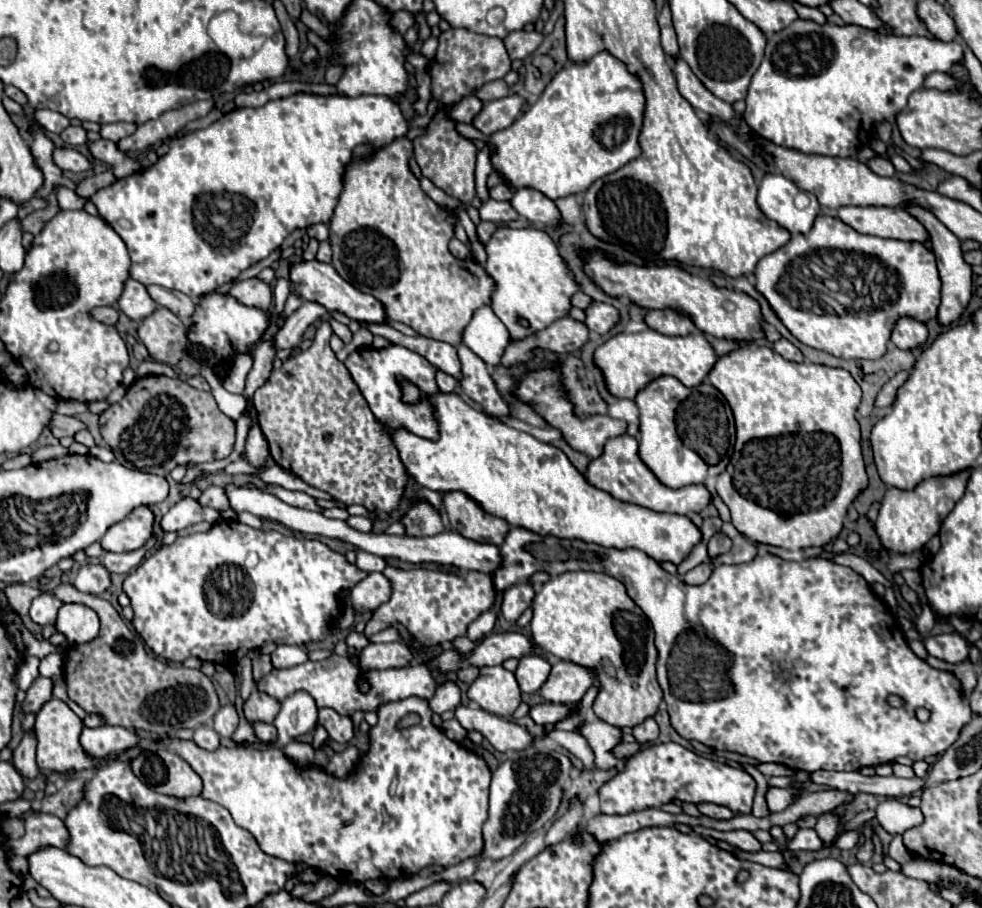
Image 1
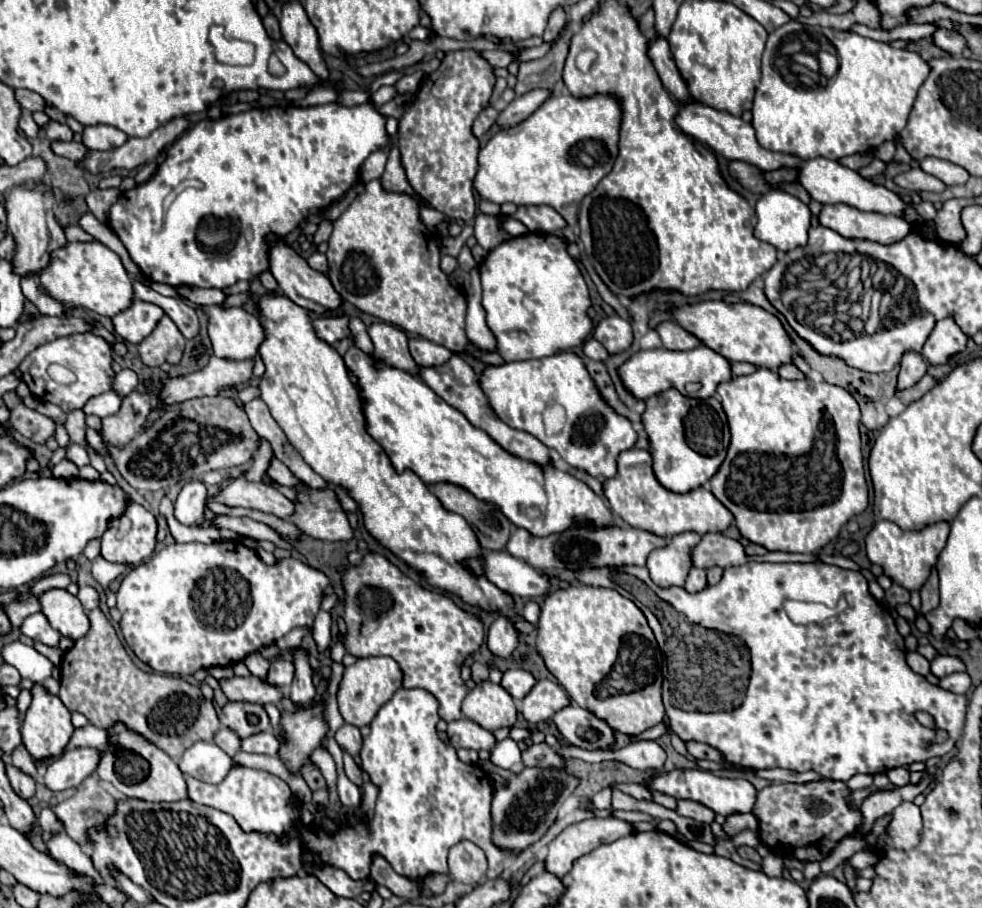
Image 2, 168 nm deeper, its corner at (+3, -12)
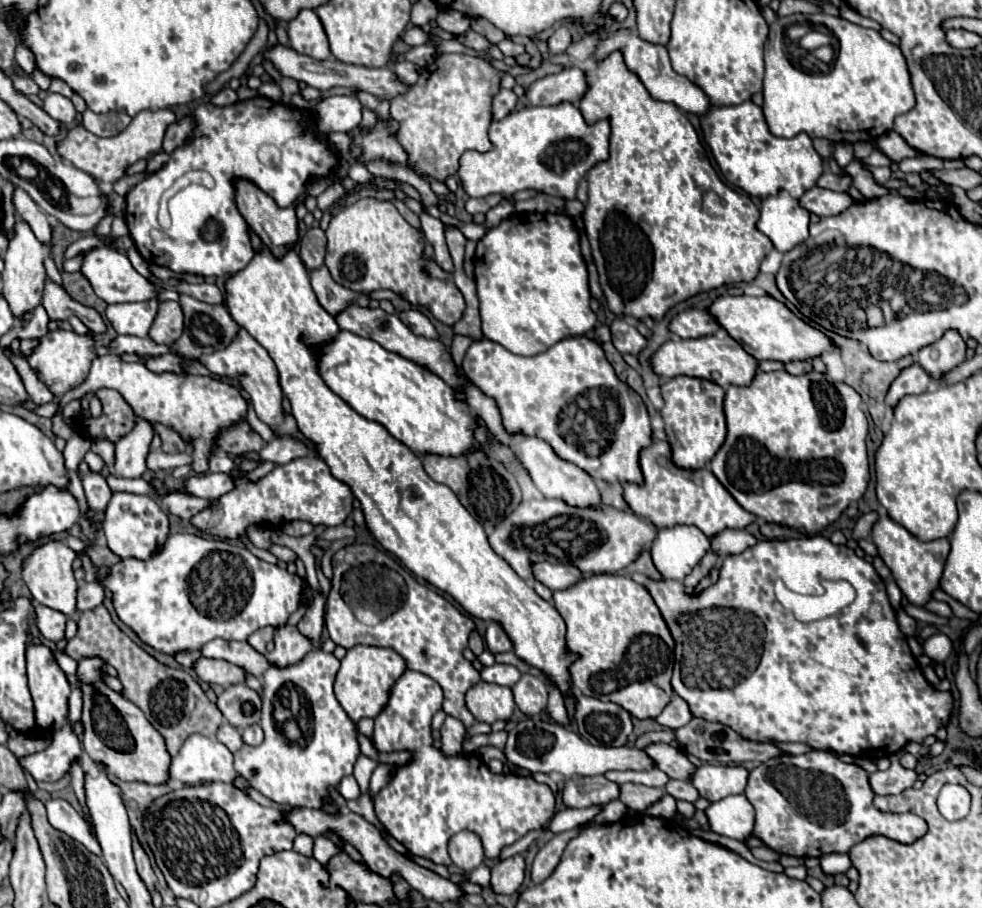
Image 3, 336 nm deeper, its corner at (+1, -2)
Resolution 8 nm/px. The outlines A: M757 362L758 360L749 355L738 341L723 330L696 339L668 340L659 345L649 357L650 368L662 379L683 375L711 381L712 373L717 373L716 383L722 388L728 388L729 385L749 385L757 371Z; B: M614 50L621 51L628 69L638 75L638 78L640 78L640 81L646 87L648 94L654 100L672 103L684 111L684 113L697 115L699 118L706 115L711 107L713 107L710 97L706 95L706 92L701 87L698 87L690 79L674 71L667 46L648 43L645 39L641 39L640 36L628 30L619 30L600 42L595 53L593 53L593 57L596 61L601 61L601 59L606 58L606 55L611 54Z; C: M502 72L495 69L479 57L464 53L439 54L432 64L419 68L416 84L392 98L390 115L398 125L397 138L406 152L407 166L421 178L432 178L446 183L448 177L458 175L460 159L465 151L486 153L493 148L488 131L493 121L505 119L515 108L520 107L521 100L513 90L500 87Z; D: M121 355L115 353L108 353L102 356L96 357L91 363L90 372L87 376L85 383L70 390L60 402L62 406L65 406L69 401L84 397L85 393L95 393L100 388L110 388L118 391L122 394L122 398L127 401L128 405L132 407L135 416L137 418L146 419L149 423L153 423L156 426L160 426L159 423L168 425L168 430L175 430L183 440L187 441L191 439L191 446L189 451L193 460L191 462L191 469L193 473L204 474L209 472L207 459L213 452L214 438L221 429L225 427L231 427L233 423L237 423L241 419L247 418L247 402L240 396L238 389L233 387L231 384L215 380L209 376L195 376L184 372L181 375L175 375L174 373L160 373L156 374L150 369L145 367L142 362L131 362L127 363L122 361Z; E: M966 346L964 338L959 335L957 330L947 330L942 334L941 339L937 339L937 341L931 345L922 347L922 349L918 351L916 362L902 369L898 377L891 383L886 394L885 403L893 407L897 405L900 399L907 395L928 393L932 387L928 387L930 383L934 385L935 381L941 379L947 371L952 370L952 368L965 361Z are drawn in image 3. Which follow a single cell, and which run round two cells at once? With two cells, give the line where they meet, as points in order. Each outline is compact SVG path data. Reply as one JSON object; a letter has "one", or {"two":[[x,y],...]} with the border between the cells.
{"A":"one","B":"one","C":{"two":[[500,88],[491,99],[490,113],[493,120]]},"D":"one","E":{"two":[[916,362],[932,377],[934,382]]}}

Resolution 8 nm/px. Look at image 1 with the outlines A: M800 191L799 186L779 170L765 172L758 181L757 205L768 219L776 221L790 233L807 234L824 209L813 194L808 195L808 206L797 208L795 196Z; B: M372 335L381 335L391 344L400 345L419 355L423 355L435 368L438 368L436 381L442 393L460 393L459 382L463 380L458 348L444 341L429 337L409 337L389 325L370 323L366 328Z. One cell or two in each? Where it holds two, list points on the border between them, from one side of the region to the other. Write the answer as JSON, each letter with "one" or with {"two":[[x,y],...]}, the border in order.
{"A":"one","B":{"two":[[438,370],[442,370],[458,382]]}}

